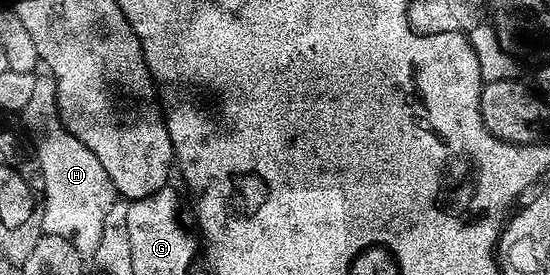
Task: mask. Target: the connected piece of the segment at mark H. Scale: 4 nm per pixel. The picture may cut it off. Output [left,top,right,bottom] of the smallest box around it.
[20,73,116,257]

